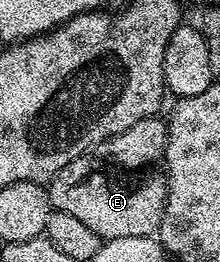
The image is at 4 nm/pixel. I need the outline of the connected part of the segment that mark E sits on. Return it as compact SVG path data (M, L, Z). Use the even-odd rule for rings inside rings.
M153 115L142 119L134 123L134 127L115 133L105 141L99 141L87 153L66 163L66 167L62 167L62 171L58 171L58 175L54 175L46 185L51 208L74 215L86 223L90 231L110 241L123 237L152 237L160 228L164 205L168 201L167 180L158 172L160 150L163 150L167 140L168 126L158 118L159 116Z

